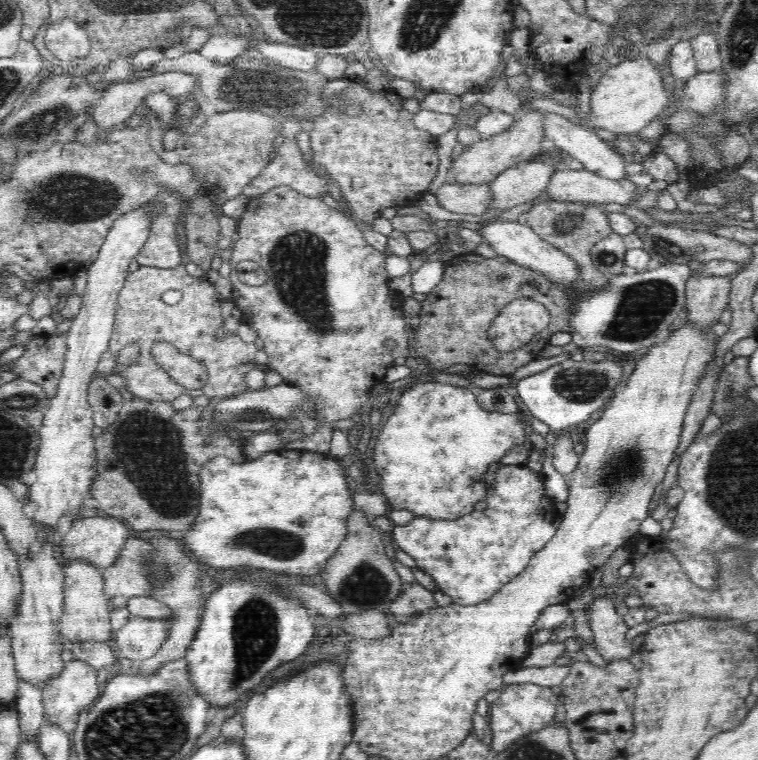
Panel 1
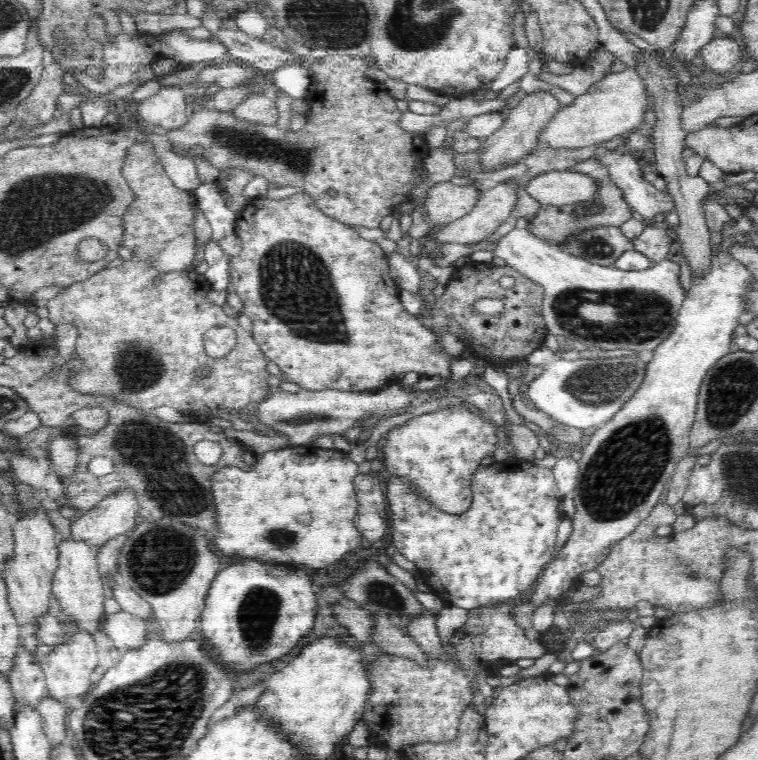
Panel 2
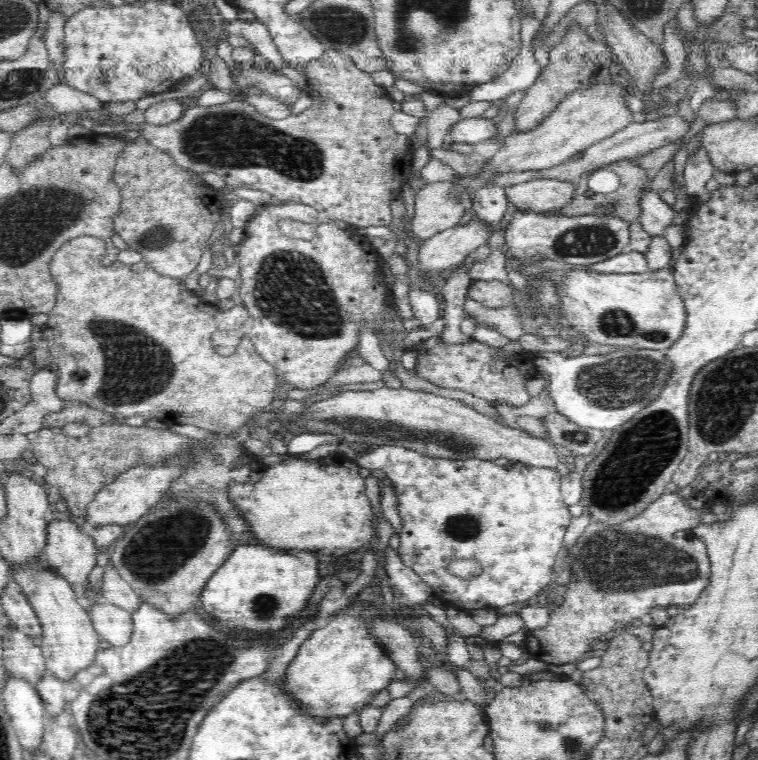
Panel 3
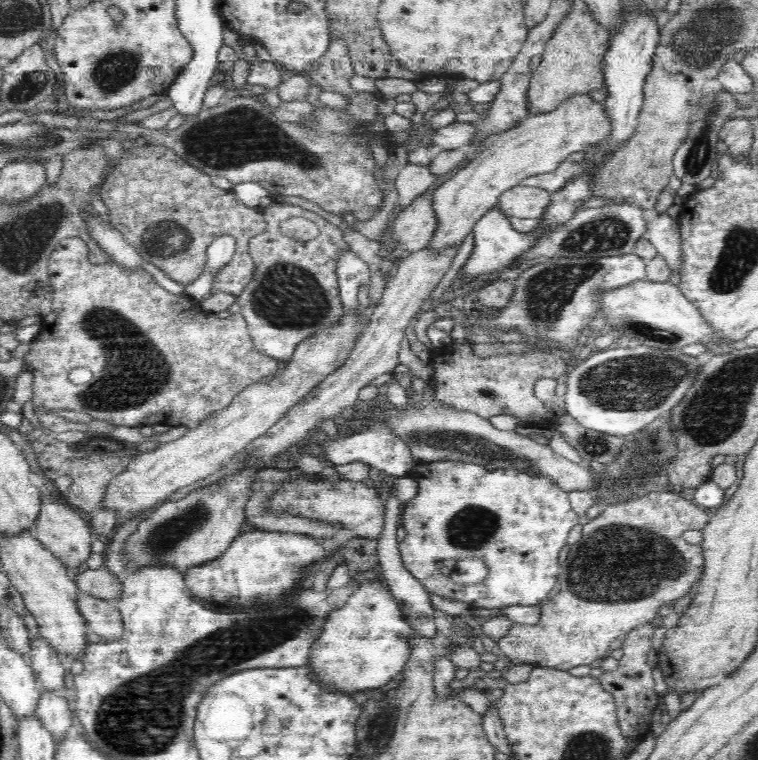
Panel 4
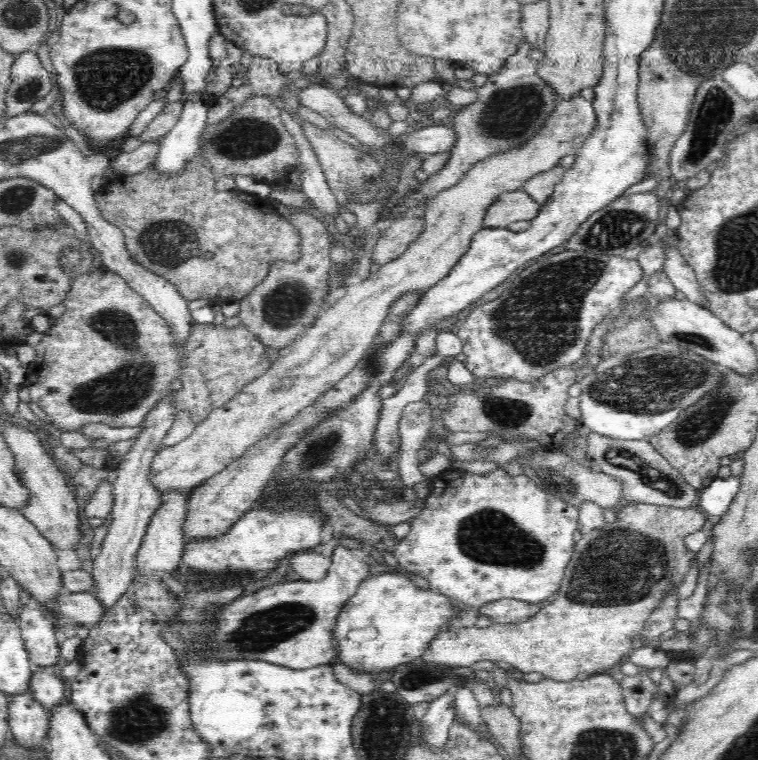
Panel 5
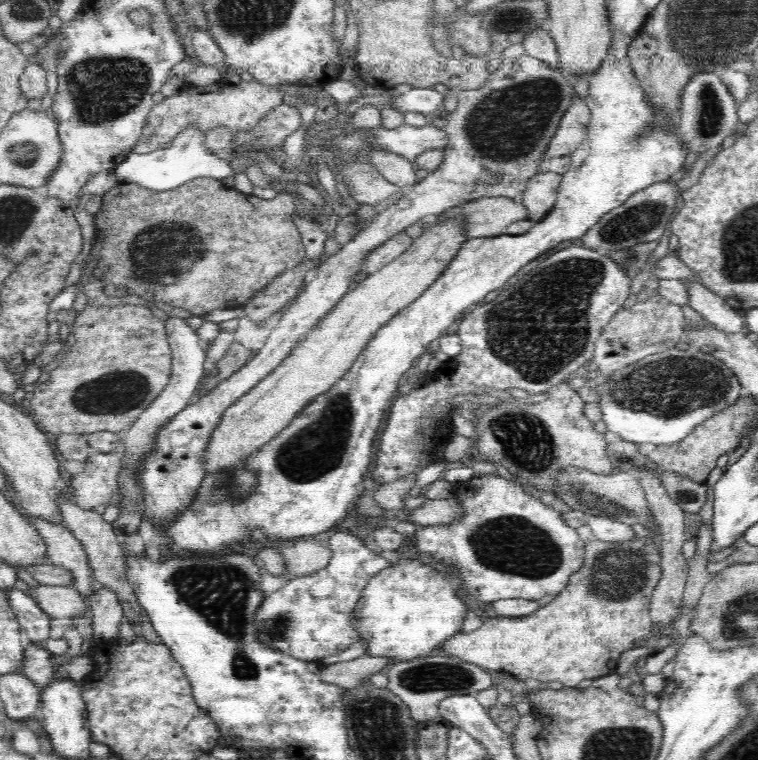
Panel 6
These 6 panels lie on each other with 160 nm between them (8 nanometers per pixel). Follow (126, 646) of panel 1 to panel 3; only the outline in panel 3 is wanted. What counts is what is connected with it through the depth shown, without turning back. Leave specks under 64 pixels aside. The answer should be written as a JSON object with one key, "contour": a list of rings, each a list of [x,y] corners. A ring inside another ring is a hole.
{"contour":[[[102,600],[89,607],[93,627],[102,640],[112,646],[124,646],[130,642],[133,620],[127,610]]]}

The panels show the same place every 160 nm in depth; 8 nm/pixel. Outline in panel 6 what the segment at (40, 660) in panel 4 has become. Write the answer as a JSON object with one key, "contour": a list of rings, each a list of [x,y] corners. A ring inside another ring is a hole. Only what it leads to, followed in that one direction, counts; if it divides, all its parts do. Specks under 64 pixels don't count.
{"contour":[[[16,589],[7,592],[11,609],[16,613],[18,622],[23,630],[25,640],[42,645],[50,634],[50,619],[27,593]]]}

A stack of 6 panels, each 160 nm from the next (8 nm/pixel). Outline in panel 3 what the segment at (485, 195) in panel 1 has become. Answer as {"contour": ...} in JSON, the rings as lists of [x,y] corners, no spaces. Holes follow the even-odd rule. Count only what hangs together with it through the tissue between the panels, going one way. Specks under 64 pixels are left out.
{"contour":[[[452,180],[426,183],[417,191],[414,218],[407,227],[410,235],[426,241],[459,225],[465,209],[456,201],[455,186]]]}

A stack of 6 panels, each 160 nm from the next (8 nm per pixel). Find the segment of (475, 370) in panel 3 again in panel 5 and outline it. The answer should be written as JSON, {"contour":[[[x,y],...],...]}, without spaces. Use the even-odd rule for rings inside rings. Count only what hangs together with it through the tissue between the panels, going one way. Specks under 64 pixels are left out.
{"contour":[[[568,366],[566,368],[558,368],[552,374],[544,374],[544,377],[540,378],[538,382],[520,382],[515,378],[488,378],[483,380],[483,383],[484,385],[485,383],[494,383],[496,379],[502,379],[503,383],[500,386],[474,389],[483,380],[479,377],[476,378],[474,384],[459,387],[461,389],[458,392],[445,392],[445,398],[449,400],[448,405],[450,405],[450,408],[439,412],[439,420],[442,425],[438,426],[445,426],[450,432],[489,432],[493,436],[500,436],[503,442],[528,442],[528,440],[539,442],[536,448],[522,451],[519,454],[519,458],[522,458],[522,456],[531,456],[534,452],[538,452],[538,448],[539,450],[546,451],[560,450],[576,462],[592,468],[592,459],[588,457],[588,439],[586,439],[586,436],[578,436],[580,422],[572,420],[564,412],[564,404],[566,404],[566,400],[569,398],[568,388],[578,380],[576,372],[572,368],[568,368]],[[574,434],[577,436],[575,444],[568,445],[566,438],[574,436]]]}

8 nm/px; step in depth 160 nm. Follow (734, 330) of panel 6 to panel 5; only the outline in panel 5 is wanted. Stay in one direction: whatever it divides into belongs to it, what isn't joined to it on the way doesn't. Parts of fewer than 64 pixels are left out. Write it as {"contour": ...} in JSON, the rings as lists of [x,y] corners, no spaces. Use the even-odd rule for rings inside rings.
{"contour":[[[668,247],[664,251],[666,254],[664,273],[667,278],[692,304],[708,307],[708,299],[704,297],[700,289],[700,283],[695,278],[694,270],[684,261],[677,247]]]}

